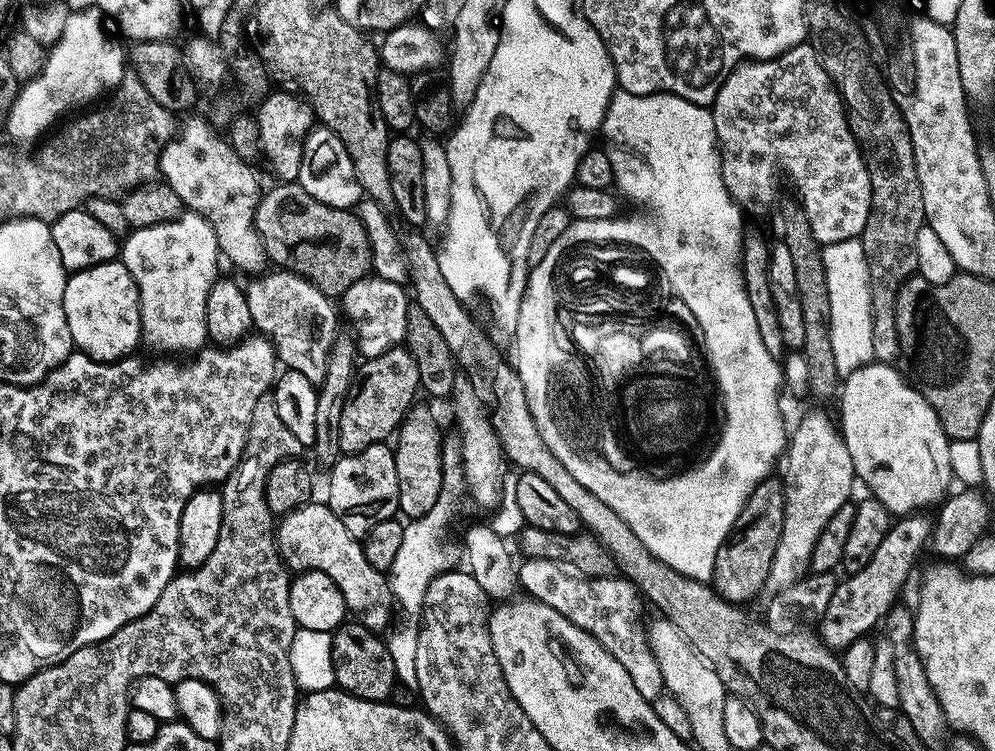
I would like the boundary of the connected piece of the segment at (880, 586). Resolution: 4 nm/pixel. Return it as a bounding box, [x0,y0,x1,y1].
[818,514,933,651]

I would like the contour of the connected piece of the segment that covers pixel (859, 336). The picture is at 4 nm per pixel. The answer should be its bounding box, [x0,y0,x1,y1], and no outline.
[822,240,874,377]

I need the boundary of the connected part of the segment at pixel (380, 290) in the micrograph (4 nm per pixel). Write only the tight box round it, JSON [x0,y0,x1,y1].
[342,274,410,358]

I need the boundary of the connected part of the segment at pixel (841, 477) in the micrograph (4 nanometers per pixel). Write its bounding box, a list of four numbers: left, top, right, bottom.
[769,410,856,583]

